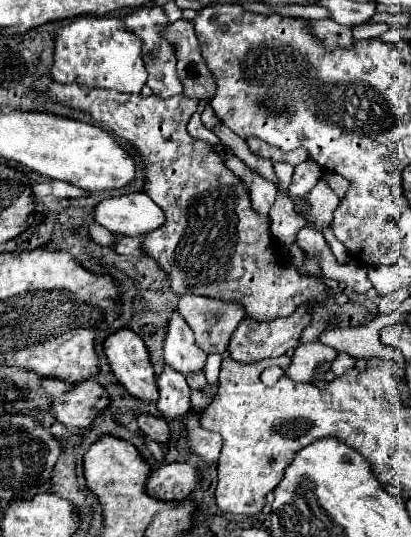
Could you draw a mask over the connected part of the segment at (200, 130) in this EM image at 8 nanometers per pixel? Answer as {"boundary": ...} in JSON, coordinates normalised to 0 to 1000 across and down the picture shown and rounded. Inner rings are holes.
{"boundary":[[[479,201],[479,207],[467,214],[455,231],[455,244],[460,250],[479,259],[489,259],[516,272],[535,266],[533,257],[513,244],[506,242],[489,225],[489,210],[494,203]]]}

